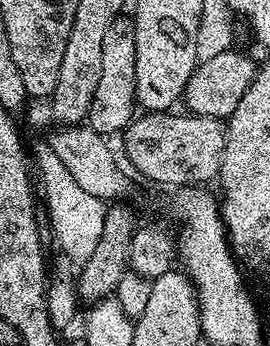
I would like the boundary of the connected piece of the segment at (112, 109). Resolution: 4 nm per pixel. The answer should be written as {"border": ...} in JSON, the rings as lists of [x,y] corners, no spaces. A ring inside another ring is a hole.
{"border":[[[117,17],[106,29],[106,37],[102,41],[102,77],[98,80],[98,90],[94,92],[94,101],[90,105],[90,113],[86,120],[87,126],[93,127],[94,130],[105,137],[112,137],[112,134],[123,132],[124,128],[132,122],[134,112],[132,107],[137,106],[135,91],[135,29],[133,20],[126,17]]]}

